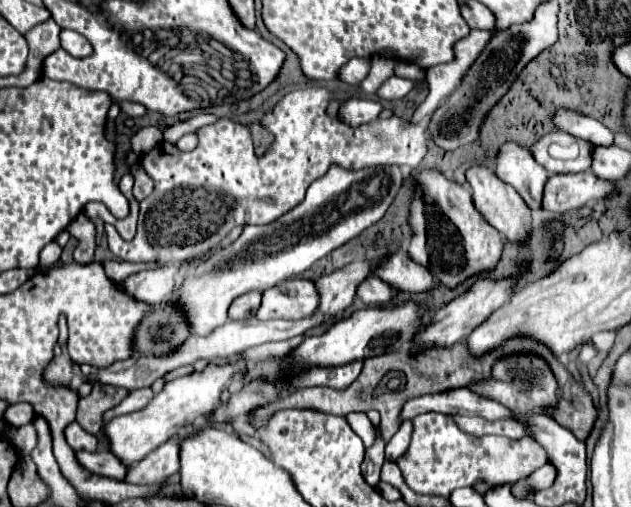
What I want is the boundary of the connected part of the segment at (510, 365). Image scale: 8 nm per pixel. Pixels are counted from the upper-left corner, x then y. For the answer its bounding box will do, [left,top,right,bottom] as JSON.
[469,355,559,437]

